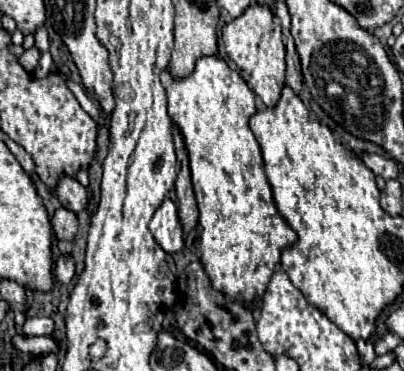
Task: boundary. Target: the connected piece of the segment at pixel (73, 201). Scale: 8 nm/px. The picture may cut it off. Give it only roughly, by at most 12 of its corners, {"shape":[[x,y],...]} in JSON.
{"shape":[[61,175],[55,193],[65,209],[79,213],[87,191],[75,177]]}

